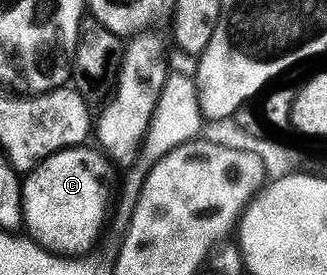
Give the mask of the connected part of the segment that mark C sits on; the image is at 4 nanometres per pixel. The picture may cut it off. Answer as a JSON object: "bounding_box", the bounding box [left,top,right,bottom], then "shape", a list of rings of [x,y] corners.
{"bounding_box":[23,145,111,256],"shape":[[[90,145],[74,146],[68,150],[57,152],[49,156],[35,170],[24,177],[23,181],[23,223],[24,229],[35,245],[42,246],[44,250],[62,255],[66,252],[71,256],[79,256],[82,250],[90,246],[98,247],[105,234],[105,227],[109,222],[107,205],[111,198],[107,195],[107,166],[109,162],[98,149]]]}

